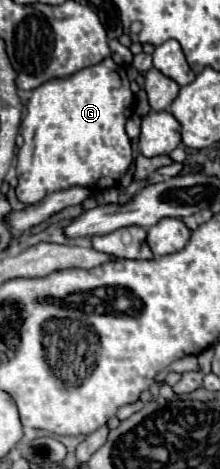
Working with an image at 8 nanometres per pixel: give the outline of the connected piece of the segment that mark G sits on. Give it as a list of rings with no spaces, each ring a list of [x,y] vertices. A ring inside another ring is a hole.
[[[111,57],[101,63],[81,69],[71,77],[53,79],[33,89],[27,101],[27,115],[21,123],[23,145],[17,153],[17,199],[25,205],[39,203],[47,193],[67,189],[73,185],[89,187],[93,191],[103,191],[117,187],[121,175],[129,169],[133,161],[131,141],[125,133],[125,123],[129,117],[129,107],[133,105],[133,93],[129,87],[127,73]]]

